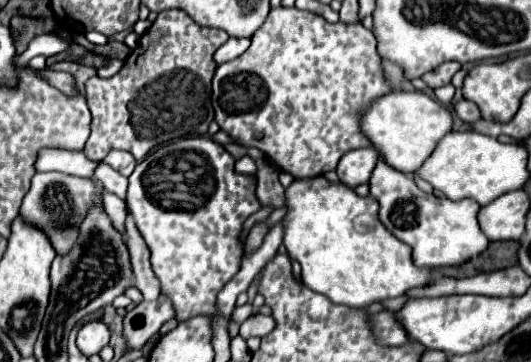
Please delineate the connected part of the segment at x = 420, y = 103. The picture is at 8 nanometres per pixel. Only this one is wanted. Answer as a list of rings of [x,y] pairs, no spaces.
[[[390,92],[378,98],[376,104],[364,114],[362,130],[372,140],[374,148],[386,158],[390,166],[400,172],[416,172],[428,156],[436,150],[438,142],[452,132],[452,114],[434,98],[424,92]]]

